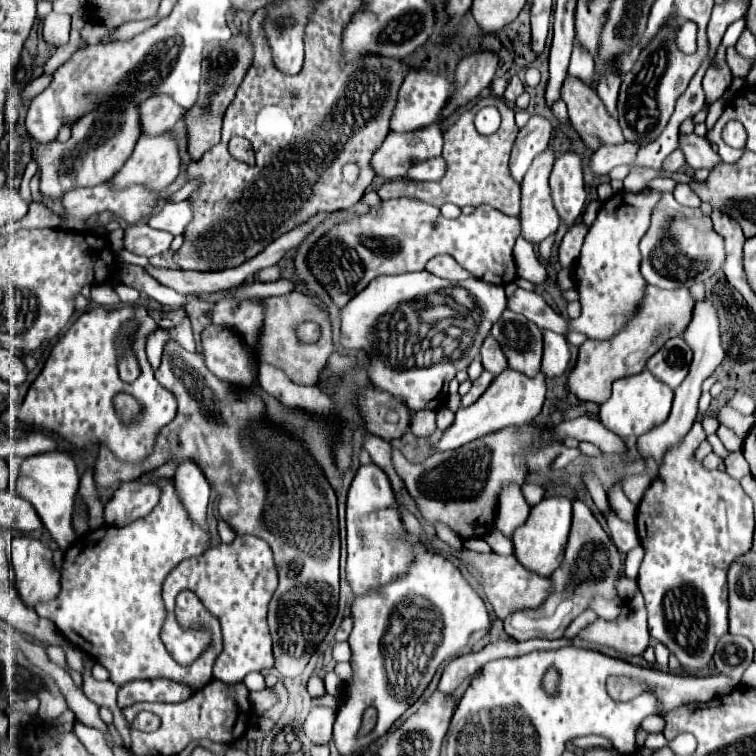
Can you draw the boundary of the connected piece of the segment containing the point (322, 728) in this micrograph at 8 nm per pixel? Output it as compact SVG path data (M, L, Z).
M311 708L303 732L313 744L327 744L333 734L333 722L335 722L335 712L331 708Z

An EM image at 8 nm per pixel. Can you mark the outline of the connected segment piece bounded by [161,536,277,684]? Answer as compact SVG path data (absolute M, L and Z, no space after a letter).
M237 536L231 544L213 546L201 558L181 562L167 576L163 584L167 618L161 628L161 640L167 652L183 666L189 664L189 658L185 658L185 650L181 648L179 640L179 622L175 620L175 596L187 588L193 590L205 604L205 608L209 608L221 622L223 652L215 662L213 678L225 684L237 684L249 672L273 668L273 644L267 626L267 610L277 588L277 568L271 556L271 548L269 544L265 544L265 540L253 536Z

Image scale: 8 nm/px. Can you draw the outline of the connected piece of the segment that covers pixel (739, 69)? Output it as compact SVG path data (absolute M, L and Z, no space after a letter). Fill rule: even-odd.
M727 48L727 64L729 64L729 70L731 70L733 78L745 78L747 72L749 72L749 68L753 66L753 62L741 58L735 52L735 48Z

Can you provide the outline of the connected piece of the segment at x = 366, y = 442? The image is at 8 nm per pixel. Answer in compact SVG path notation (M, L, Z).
M367 434L367 436L363 438L363 448L369 452L371 460L373 460L373 462L375 462L375 464L389 476L393 490L395 490L395 492L401 492L405 486L403 486L401 478L397 478L397 474L395 474L395 470L393 470L391 454L389 454L389 444L387 444L385 440L377 438L377 436Z

